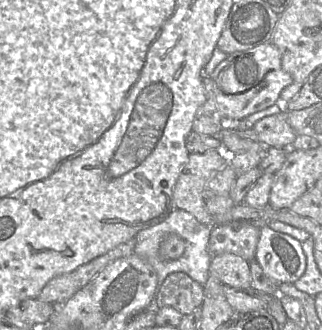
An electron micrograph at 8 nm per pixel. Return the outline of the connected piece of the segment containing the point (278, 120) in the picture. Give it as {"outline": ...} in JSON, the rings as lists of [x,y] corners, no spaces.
{"outline":[[[283,110],[256,122],[257,141],[266,147],[291,148],[297,134],[288,122],[288,115],[289,111]]]}

